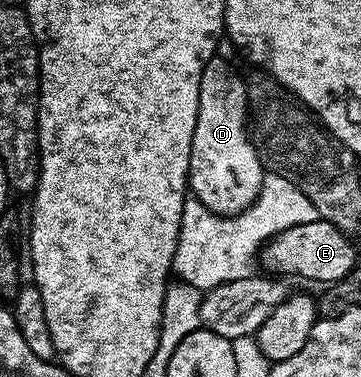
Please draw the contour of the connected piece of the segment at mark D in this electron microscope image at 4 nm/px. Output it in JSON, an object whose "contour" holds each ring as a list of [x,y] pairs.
{"contour":[[[223,56],[209,60],[202,68],[202,84],[198,92],[198,124],[194,128],[194,140],[190,148],[188,189],[191,197],[197,198],[207,210],[215,214],[240,214],[251,206],[258,196],[266,177],[263,162],[256,154],[256,147],[250,137],[250,111],[248,108],[248,87],[245,79]]]}

